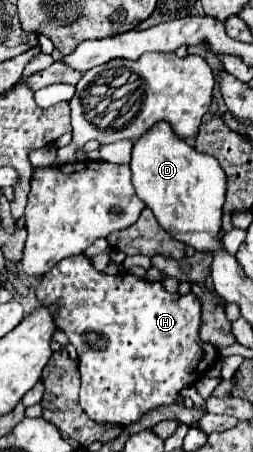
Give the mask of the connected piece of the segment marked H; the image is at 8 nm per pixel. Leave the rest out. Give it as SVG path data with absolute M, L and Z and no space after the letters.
M77 254L61 260L41 278L37 298L41 304L59 306L57 326L67 334L79 354L81 408L95 422L109 422L117 426L135 422L143 412L175 402L181 388L193 386L197 378L215 362L217 348L213 344L203 344L199 338L201 302L193 292L185 296L179 292L171 294L161 282L149 282L129 272L109 276L95 270L89 256Z

